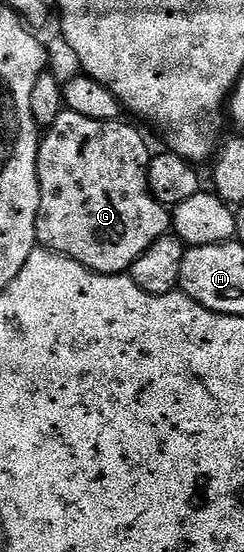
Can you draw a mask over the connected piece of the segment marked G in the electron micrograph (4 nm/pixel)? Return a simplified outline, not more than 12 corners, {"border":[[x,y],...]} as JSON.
{"border":[[65,110],[37,157],[37,240],[125,274],[170,233],[125,120]]}

